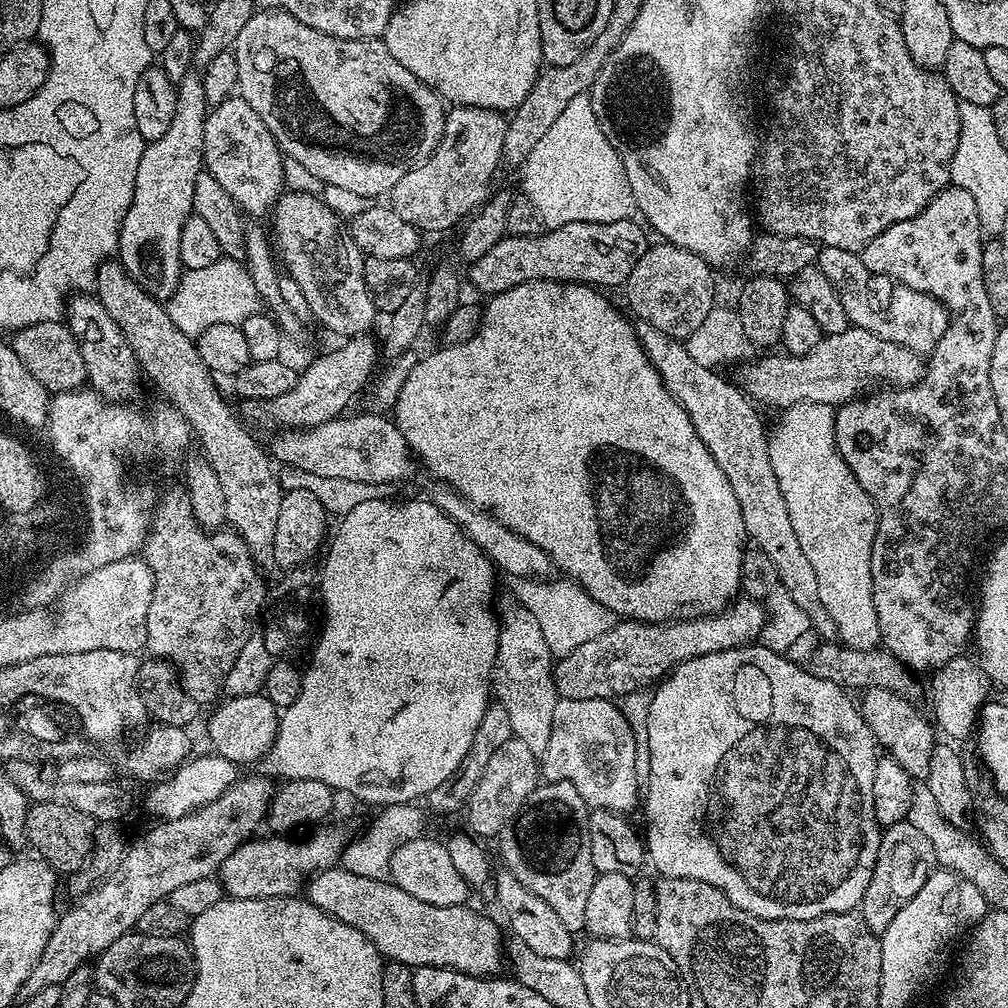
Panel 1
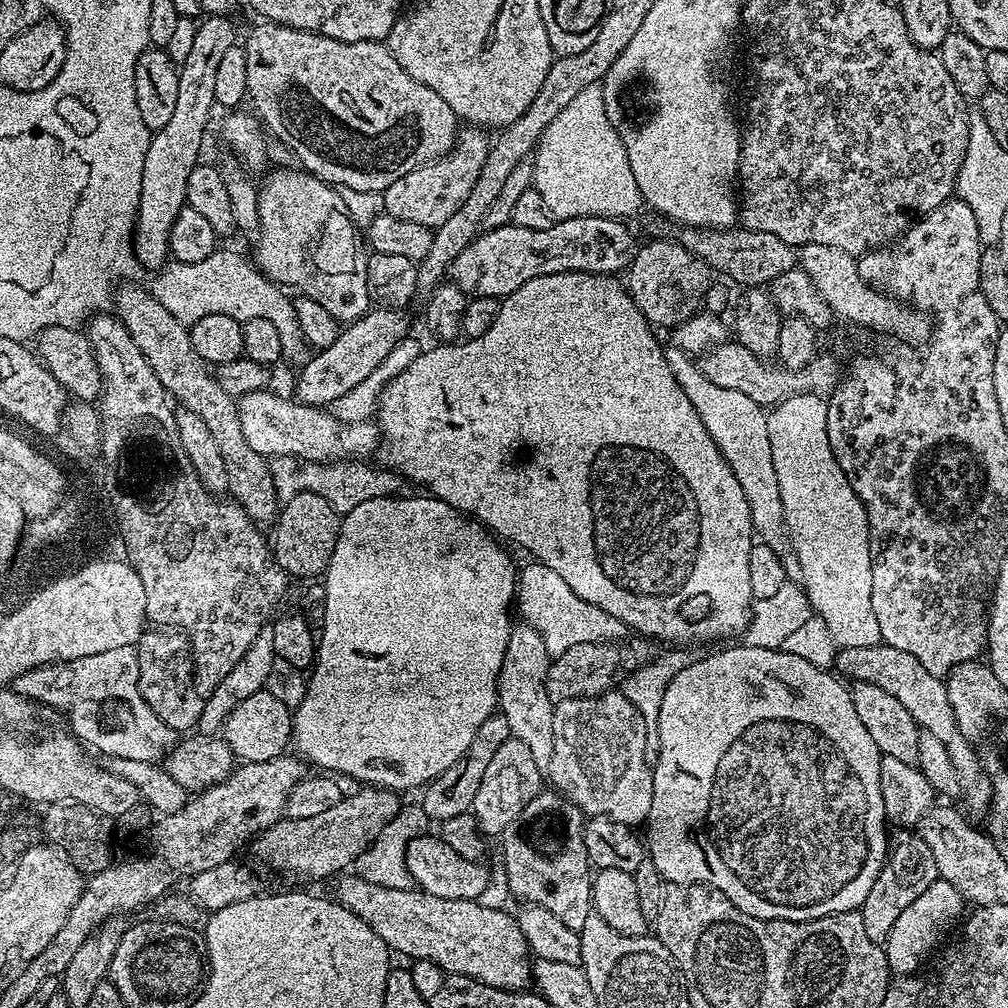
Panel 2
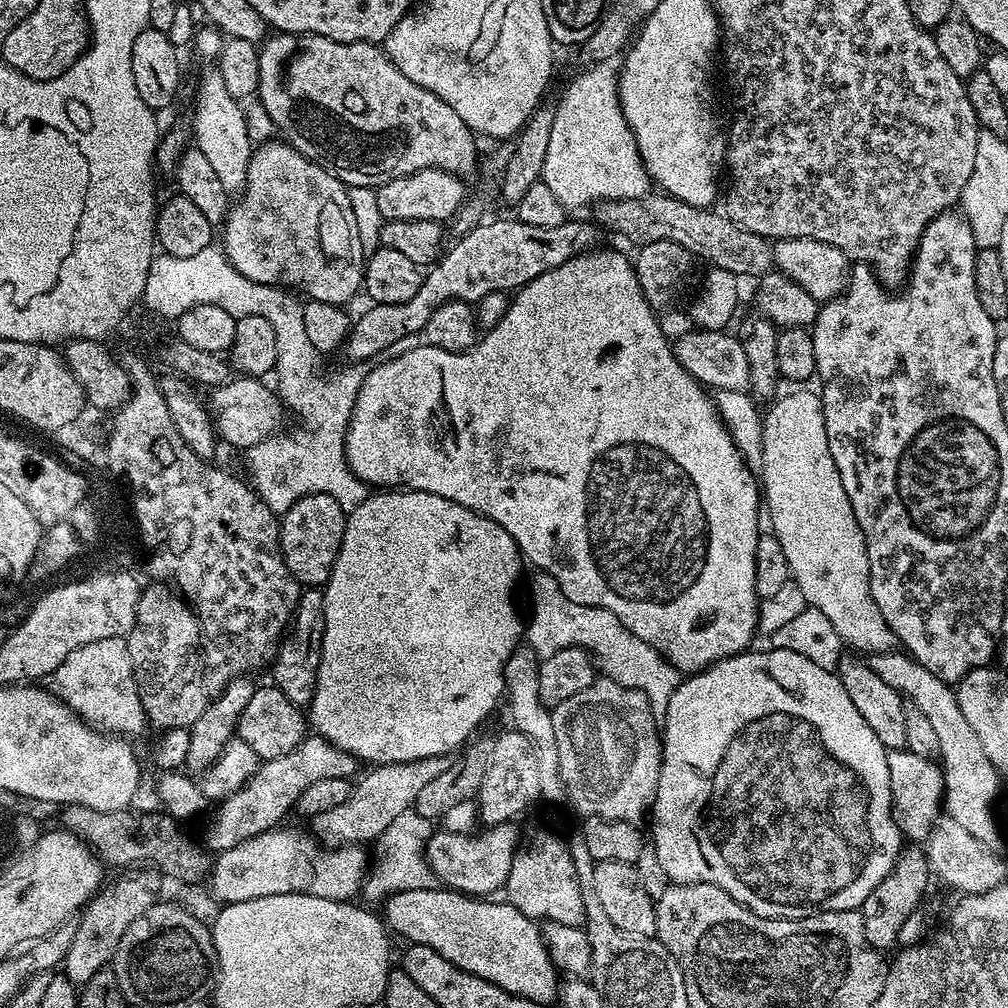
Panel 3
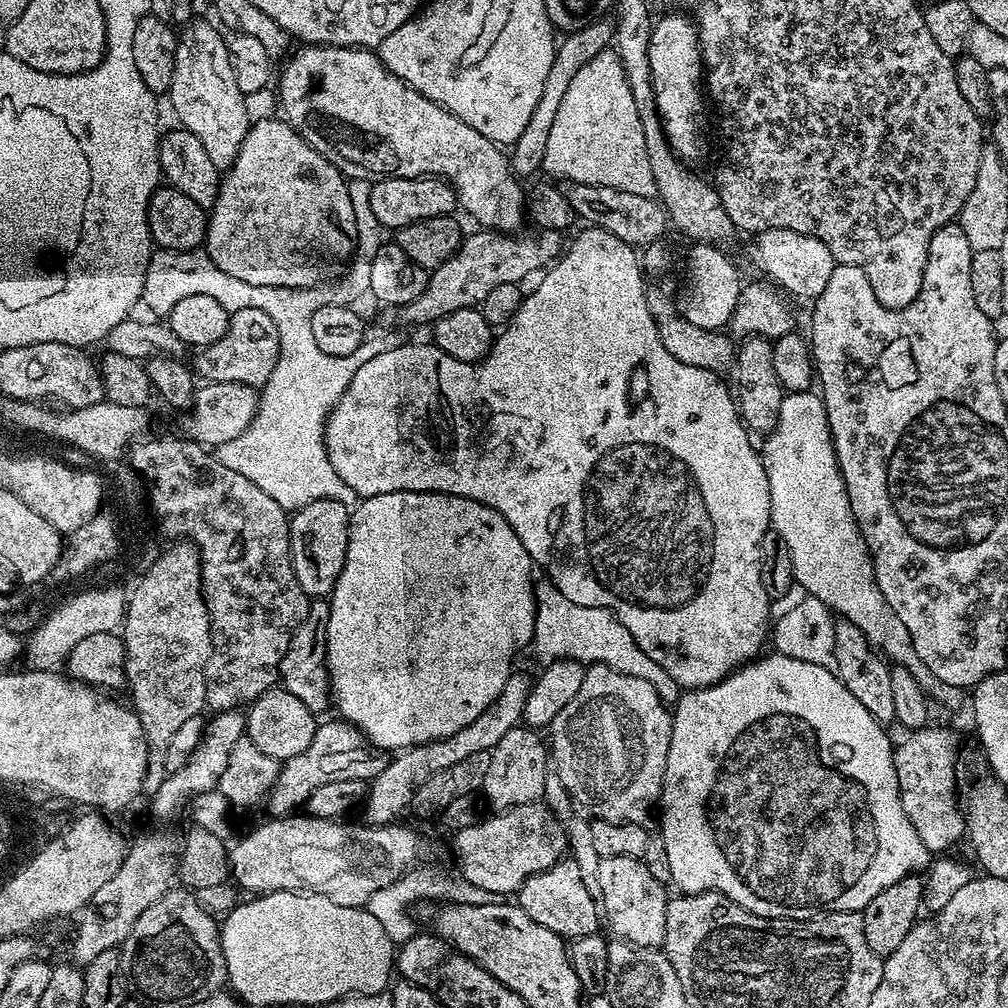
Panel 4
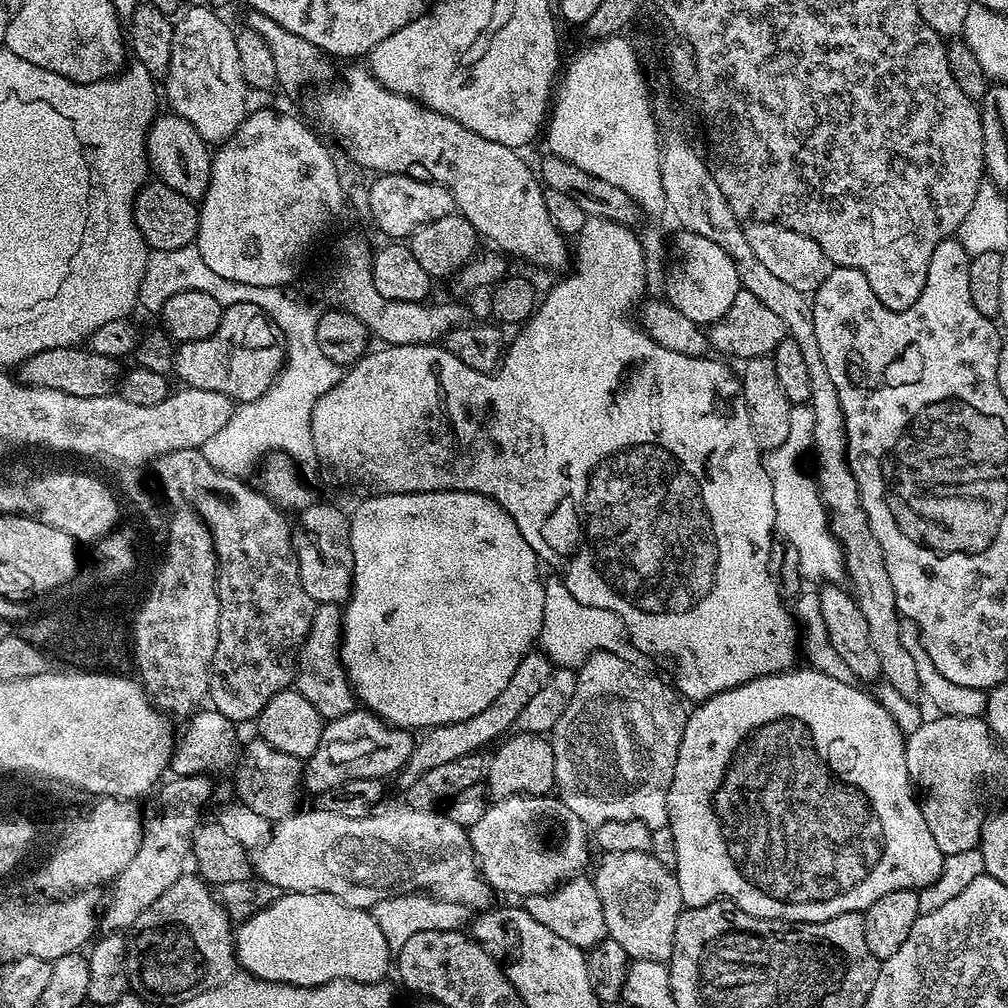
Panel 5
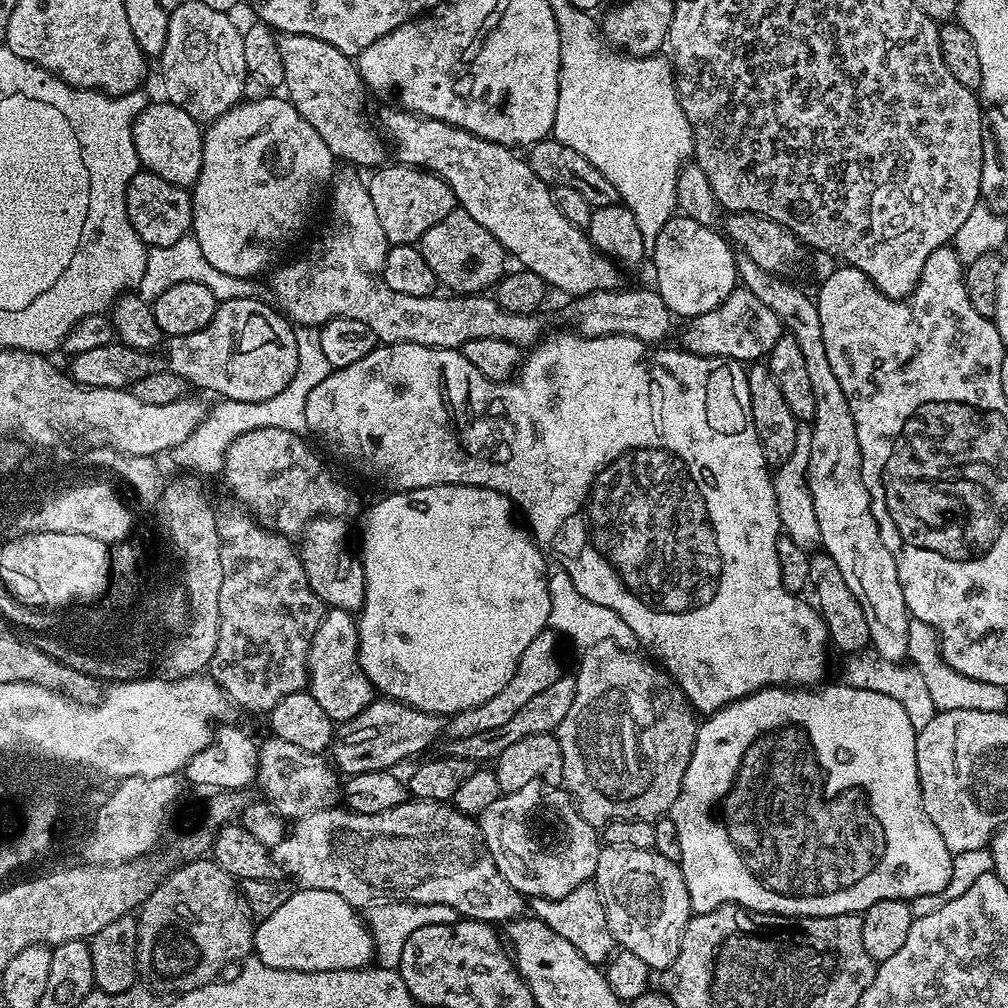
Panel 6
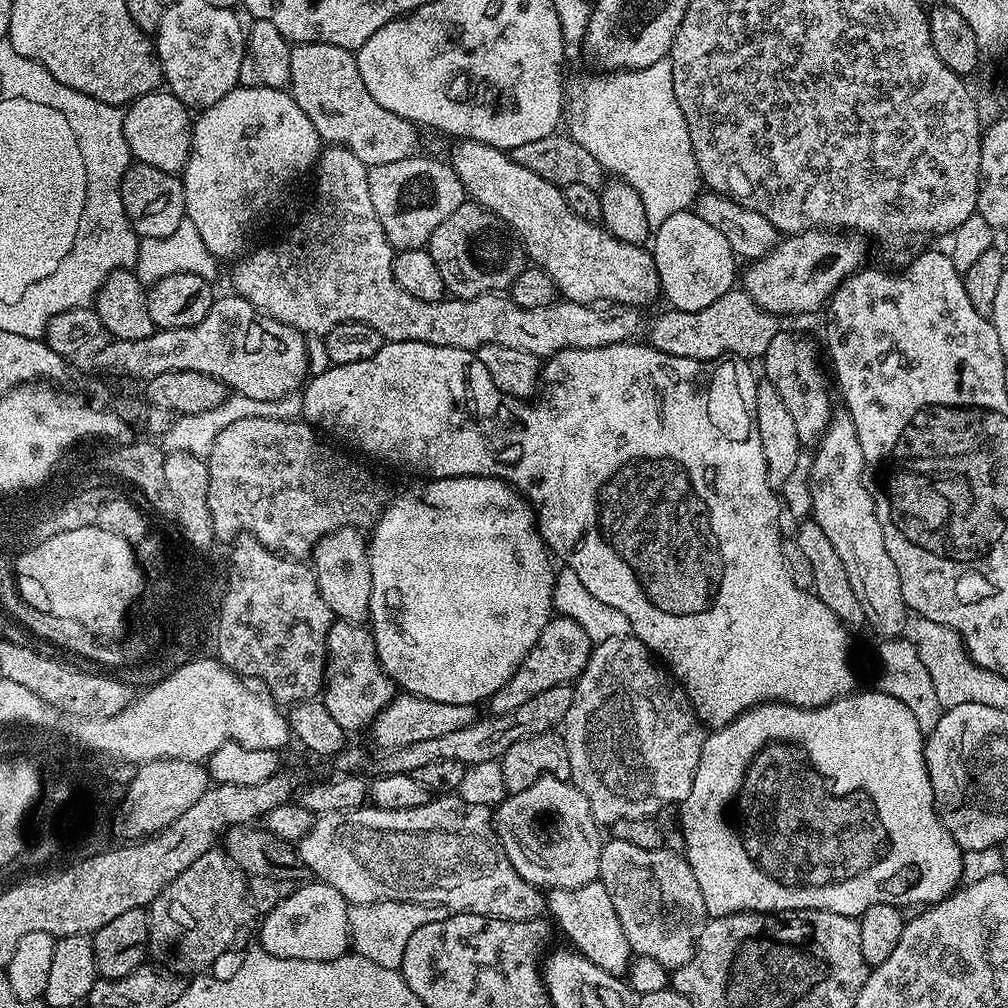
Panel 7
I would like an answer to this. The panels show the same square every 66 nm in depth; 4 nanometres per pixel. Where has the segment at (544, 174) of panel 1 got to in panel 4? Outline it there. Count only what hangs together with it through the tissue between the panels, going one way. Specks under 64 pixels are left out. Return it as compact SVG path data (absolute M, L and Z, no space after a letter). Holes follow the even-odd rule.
M615 51L599 52L582 66L582 70L578 70L578 74L574 74L558 105L554 127L546 141L543 171L561 176L564 182L597 184L626 190L626 194L656 196L638 106Z

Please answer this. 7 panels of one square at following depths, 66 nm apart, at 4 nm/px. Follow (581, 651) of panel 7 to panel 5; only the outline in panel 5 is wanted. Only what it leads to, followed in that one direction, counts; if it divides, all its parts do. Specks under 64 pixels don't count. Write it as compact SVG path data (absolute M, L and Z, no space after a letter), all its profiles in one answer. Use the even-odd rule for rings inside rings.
M529 650L522 658L522 662L518 662L518 670L514 670L510 682L506 682L506 690L502 690L502 694L498 694L498 698L494 698L494 702L490 702L486 710L470 718L462 718L462 722L441 724L438 728L427 729L421 735L424 737L416 740L416 749L412 751L399 773L401 789L406 790L415 780L422 778L426 770L434 770L445 762L454 762L454 758L462 758L471 752L480 752L487 744L495 745L501 737L511 733L518 718L518 710L522 710L522 706L526 706L526 702L530 702L530 698L534 698L534 694L538 694L542 686L546 686L553 670L554 664L544 652Z

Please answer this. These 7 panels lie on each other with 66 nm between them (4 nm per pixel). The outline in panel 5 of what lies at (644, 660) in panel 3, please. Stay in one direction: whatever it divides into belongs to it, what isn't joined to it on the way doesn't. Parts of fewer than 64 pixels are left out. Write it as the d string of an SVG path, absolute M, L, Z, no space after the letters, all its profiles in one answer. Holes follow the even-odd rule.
M552 574L549 577L544 580L543 620L538 641L541 651L549 660L557 667L573 670L578 670L590 653L596 651L617 654L631 664L639 661L639 652L633 646L628 627L622 622L620 616L614 614L609 608L586 606L578 602L566 589L559 576Z

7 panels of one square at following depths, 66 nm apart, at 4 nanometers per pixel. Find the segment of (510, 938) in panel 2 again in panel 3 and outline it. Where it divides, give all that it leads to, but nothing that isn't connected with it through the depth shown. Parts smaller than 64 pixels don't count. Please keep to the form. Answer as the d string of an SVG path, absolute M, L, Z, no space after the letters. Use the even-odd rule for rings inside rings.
M437 886L426 890L406 890L383 901L383 919L393 933L408 940L409 945L421 944L431 946L454 966L466 970L475 976L481 976L486 982L498 986L502 990L521 996L527 1000L548 1006L558 996L558 969L552 963L548 947L544 945L542 928L535 920L531 920L522 910L507 902L499 904L496 898L477 898L466 896L462 892L454 892L451 888Z

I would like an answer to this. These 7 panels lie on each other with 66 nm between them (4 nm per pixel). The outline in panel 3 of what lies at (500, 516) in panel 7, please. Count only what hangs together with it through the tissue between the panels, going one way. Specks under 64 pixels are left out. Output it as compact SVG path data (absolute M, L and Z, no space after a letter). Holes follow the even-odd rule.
M380 490L369 495L362 506L347 513L338 558L327 584L322 588L324 637L320 665L316 671L316 688L306 712L311 731L323 740L329 740L348 755L356 757L357 761L364 763L365 760L365 765L368 766L405 764L455 753L473 737L472 731L495 710L496 703L499 700L501 703L505 695L504 667L510 654L522 640L522 622L520 626L520 612L516 609L515 600L520 564L522 565L520 548L514 538L510 538L510 534L506 534L506 530L502 530L498 522L479 516L474 510L466 510L466 506L458 506L458 502L438 498L438 494L411 490Z

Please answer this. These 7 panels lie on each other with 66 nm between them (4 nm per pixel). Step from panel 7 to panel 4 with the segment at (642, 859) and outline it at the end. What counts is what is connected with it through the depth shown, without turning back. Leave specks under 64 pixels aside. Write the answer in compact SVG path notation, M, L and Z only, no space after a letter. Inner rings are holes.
M623 856L622 858L600 857L598 862L598 900L602 905L602 916L612 927L612 936L619 938L629 944L635 944L637 948L660 948L666 934L666 906L670 899L669 889L650 874L650 870L644 864L643 859L634 856Z

